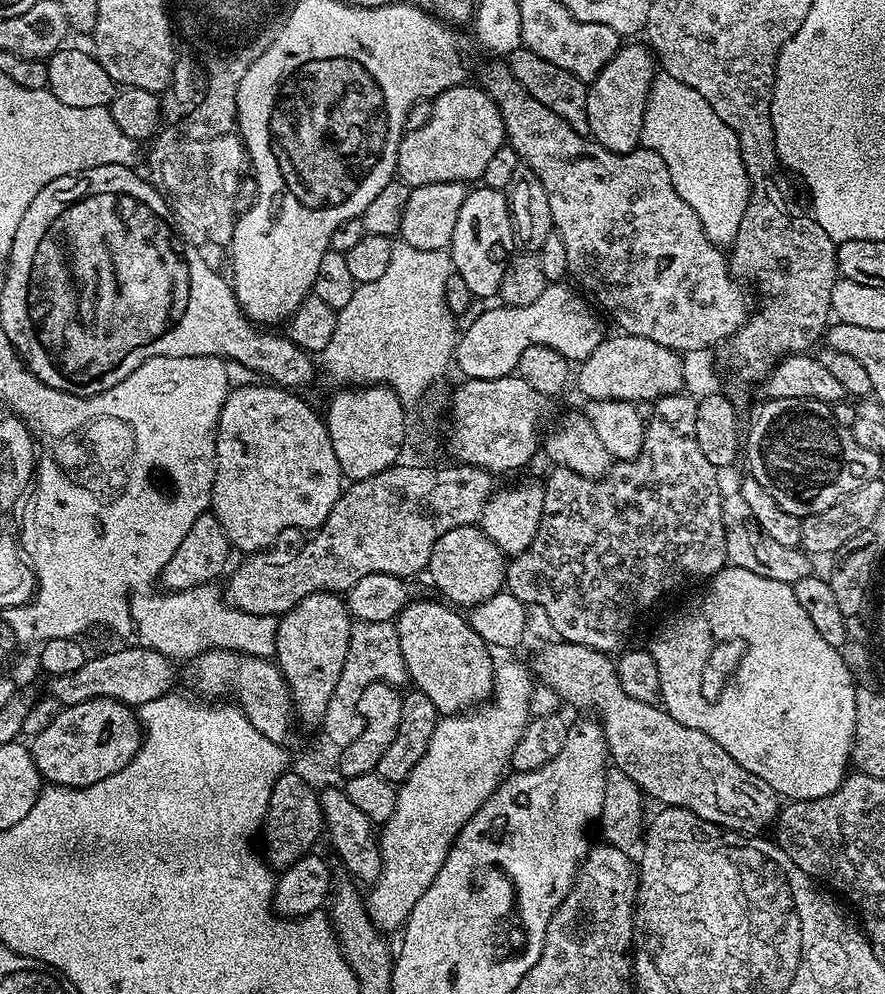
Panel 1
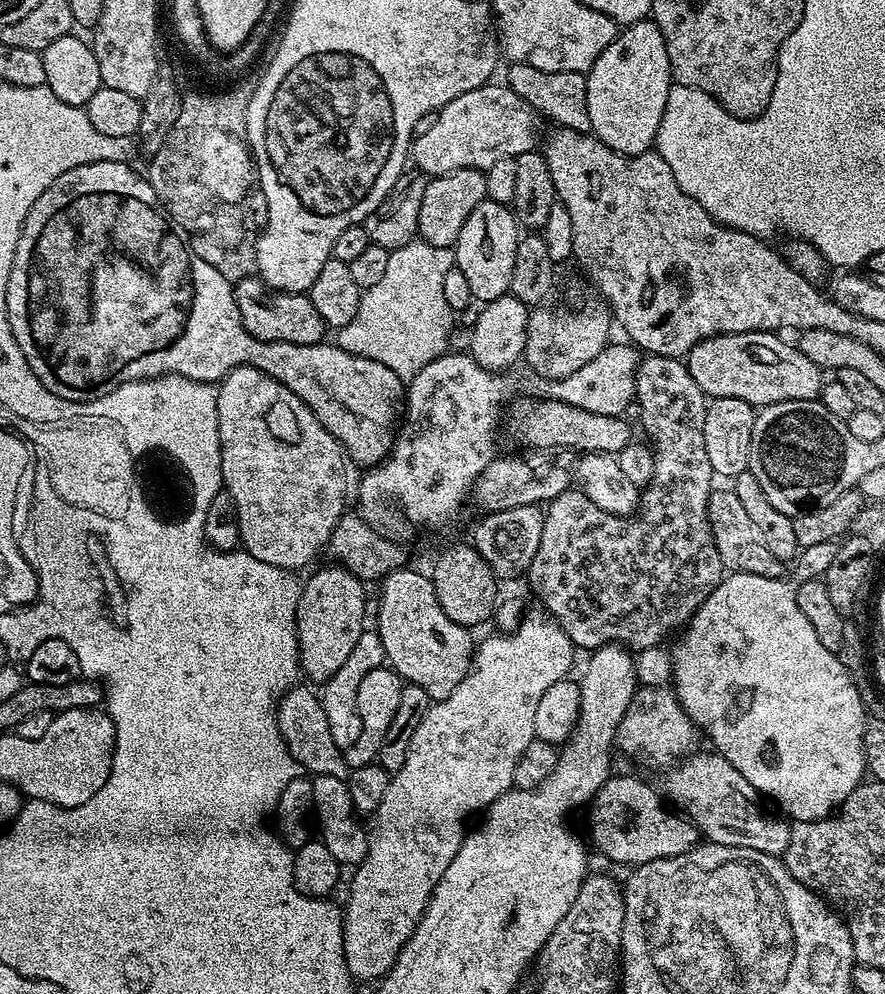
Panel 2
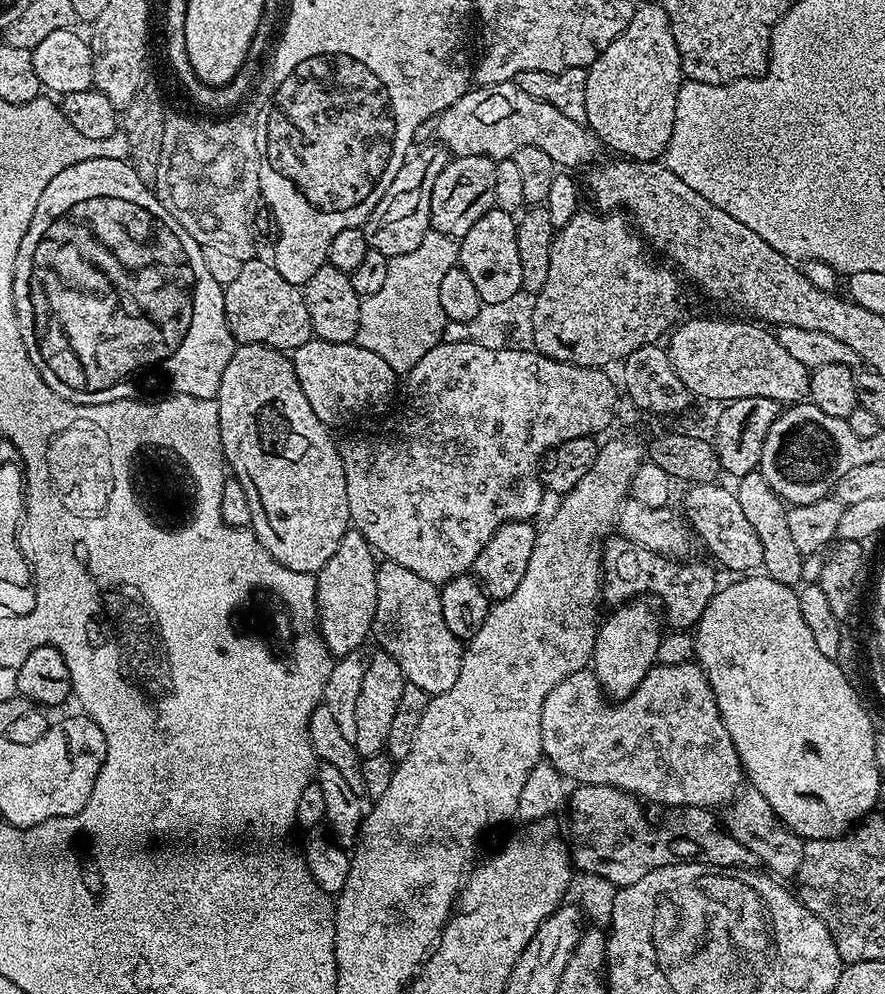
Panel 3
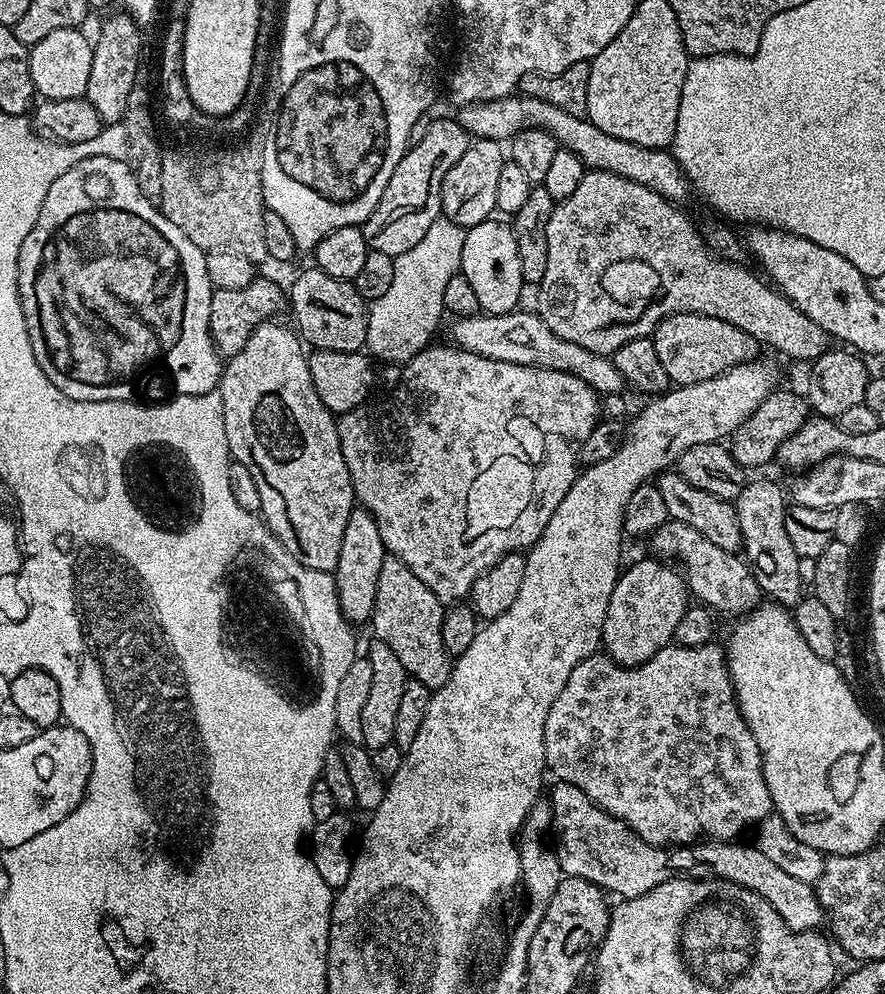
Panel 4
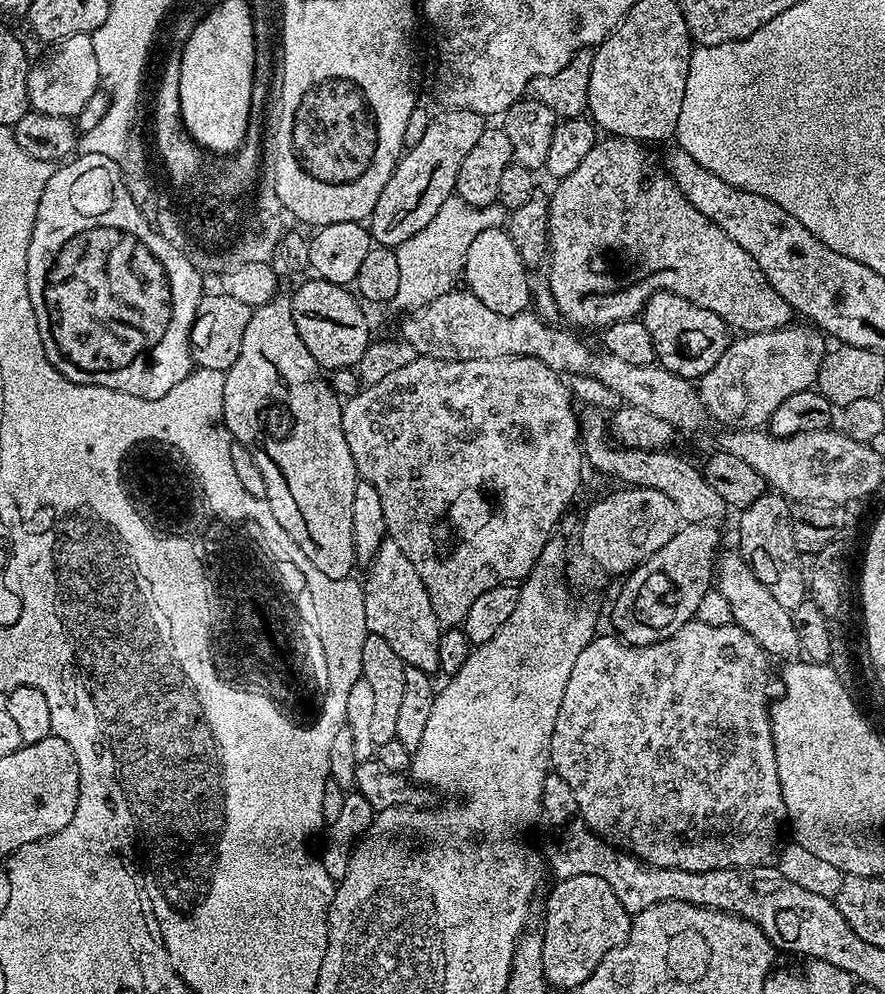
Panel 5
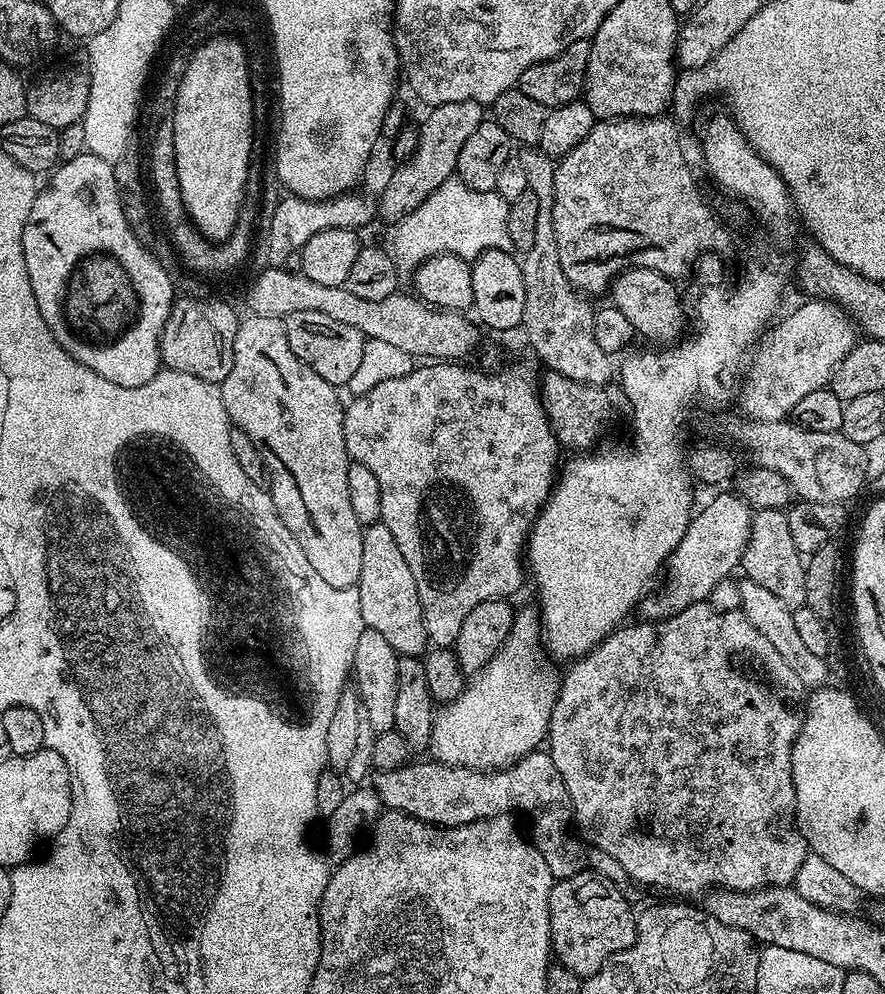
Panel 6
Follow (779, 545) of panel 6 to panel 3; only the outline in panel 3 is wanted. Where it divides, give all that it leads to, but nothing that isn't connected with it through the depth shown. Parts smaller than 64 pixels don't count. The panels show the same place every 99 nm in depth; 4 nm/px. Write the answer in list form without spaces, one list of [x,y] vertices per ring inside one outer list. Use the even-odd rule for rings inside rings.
[[[758,470],[739,477],[737,484],[740,485],[735,485],[734,491],[742,506],[742,514],[746,514],[746,522],[754,526],[754,534],[758,534],[758,542],[762,542],[763,571],[783,584],[799,585],[805,556],[794,543],[786,522],[789,505],[784,503],[781,496],[774,494],[774,490],[770,490],[770,482],[766,482]]]

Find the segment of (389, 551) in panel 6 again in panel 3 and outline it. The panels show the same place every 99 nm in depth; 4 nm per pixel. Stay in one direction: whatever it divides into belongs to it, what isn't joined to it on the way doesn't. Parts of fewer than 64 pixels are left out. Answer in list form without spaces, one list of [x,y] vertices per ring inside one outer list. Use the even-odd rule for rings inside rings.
[[[384,560],[377,567],[378,602],[372,623],[371,635],[381,649],[398,662],[404,671],[404,679],[414,686],[422,686],[429,697],[442,694],[454,686],[458,678],[458,670],[462,670],[462,658],[465,645],[450,634],[450,626],[446,626],[446,618],[442,618],[442,602],[440,588],[426,582],[426,578],[418,578],[414,570],[406,570],[406,566],[398,566],[398,562]]]

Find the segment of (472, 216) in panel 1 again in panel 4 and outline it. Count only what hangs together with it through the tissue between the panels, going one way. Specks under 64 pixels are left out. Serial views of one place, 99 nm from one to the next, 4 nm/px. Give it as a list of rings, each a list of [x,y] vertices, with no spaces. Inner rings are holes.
[[[489,218],[478,222],[478,226],[467,229],[462,242],[462,262],[460,272],[474,286],[478,294],[480,312],[497,316],[517,311],[519,295],[524,284],[522,258],[518,258],[518,242],[512,233],[511,223],[504,224],[500,218]]]

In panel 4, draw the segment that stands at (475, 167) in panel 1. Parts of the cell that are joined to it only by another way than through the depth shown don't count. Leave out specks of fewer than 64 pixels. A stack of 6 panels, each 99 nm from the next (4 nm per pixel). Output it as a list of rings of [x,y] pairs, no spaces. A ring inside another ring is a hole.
[[[513,94],[503,96],[501,100],[465,104],[459,111],[459,122],[468,131],[469,137],[508,142],[523,128],[545,128],[555,138],[559,147],[568,148],[574,154],[578,154],[585,169],[613,172],[622,178],[630,178],[630,182],[638,182],[673,202],[684,202],[680,200],[686,199],[688,192],[690,193],[688,175],[684,173],[671,151],[638,146],[634,142],[614,138],[606,134],[606,130],[598,130],[598,126],[594,126],[591,120],[566,114],[566,110],[558,110],[558,106],[550,106],[550,102]]]

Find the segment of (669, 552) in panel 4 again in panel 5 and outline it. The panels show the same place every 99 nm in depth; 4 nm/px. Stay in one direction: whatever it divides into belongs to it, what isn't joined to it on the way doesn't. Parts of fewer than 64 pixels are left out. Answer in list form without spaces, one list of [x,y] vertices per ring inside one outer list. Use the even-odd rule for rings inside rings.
[[[732,550],[725,556],[723,553],[717,559],[714,569],[714,588],[730,602],[730,614],[734,623],[742,630],[746,630],[746,634],[750,634],[750,638],[754,638],[754,642],[758,642],[769,657],[777,661],[780,659],[780,662],[788,662],[801,655],[791,612],[770,595],[770,590],[766,590],[766,586],[762,586],[758,578],[754,578],[754,570],[750,570],[750,566],[739,551]]]

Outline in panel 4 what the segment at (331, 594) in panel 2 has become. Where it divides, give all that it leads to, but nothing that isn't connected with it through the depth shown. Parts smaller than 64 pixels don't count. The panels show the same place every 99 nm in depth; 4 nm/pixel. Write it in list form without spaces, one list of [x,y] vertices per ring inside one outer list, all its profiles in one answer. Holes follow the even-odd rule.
[[[353,507],[346,522],[346,534],[342,534],[342,550],[338,550],[338,566],[334,573],[340,609],[353,626],[367,625],[371,621],[378,590],[378,574],[382,570],[385,555],[382,534],[378,534],[378,522],[365,508]]]

